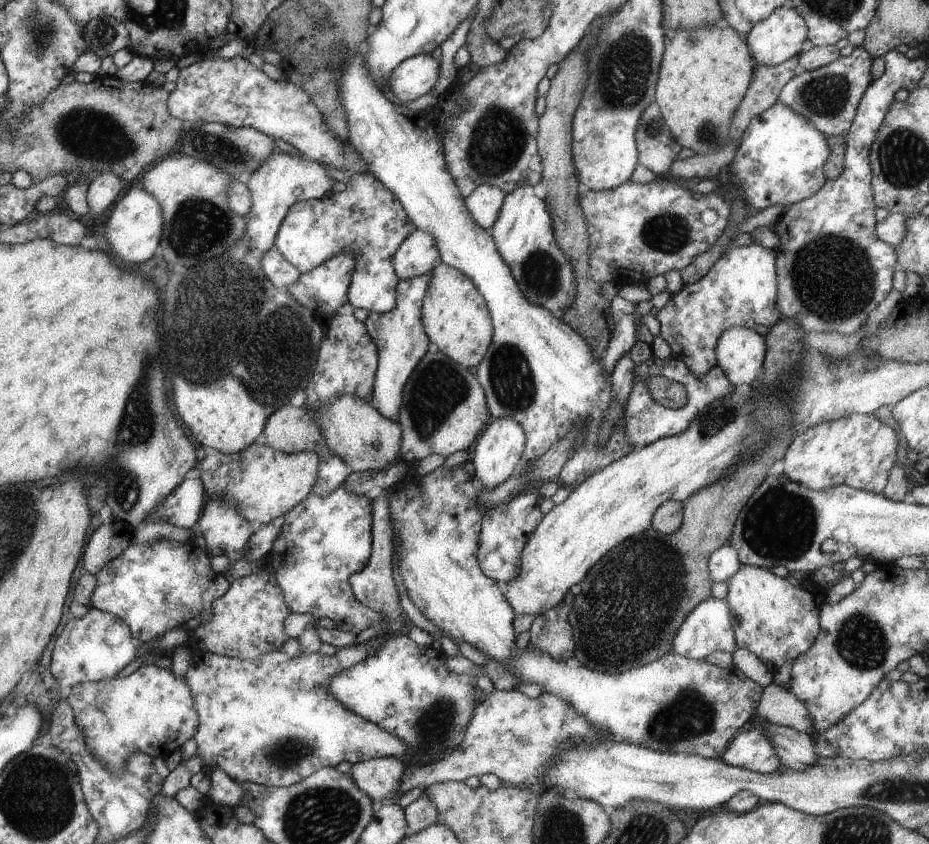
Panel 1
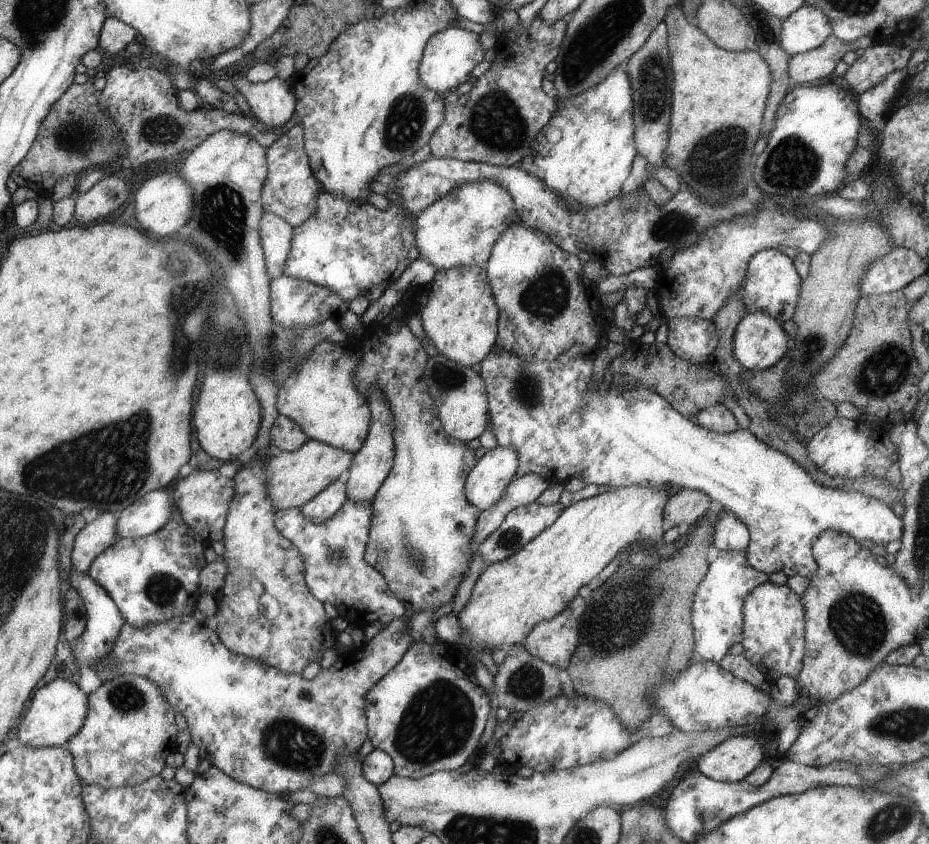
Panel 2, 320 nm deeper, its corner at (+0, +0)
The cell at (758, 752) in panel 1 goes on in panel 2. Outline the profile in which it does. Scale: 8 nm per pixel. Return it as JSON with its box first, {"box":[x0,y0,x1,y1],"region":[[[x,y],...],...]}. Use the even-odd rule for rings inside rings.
{"box":[695,735,764,783],"region":[[[732,735],[706,751],[695,767],[715,781],[735,783],[745,778],[764,760],[762,744],[751,735]]]}

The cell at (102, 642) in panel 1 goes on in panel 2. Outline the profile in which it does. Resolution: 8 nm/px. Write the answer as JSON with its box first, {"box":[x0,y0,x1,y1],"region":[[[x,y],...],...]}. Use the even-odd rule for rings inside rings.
{"box":[70,569,125,672],"region":[[[72,569],[70,573],[70,584],[84,600],[87,624],[86,630],[79,636],[79,644],[76,650],[72,650],[79,672],[86,668],[93,669],[93,666],[107,653],[114,644],[116,637],[119,635],[122,625],[125,623],[123,616],[118,610],[117,604],[110,598],[110,595],[88,574]]]}

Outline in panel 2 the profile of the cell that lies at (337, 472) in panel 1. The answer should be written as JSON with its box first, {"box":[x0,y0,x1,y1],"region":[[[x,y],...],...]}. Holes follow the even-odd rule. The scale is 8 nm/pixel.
{"box":[300,478,347,524],"region":[[[345,478],[338,479],[316,495],[314,499],[303,504],[300,510],[308,520],[322,524],[331,519],[347,502],[346,488]]]}

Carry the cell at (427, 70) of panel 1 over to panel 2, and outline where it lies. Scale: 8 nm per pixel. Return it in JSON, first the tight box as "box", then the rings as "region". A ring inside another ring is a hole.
{"box":[419,25,486,92],"region":[[[454,25],[432,35],[423,52],[423,60],[419,64],[423,83],[436,92],[467,86],[472,76],[471,72],[484,60],[486,52],[482,38],[478,38],[478,35]]]}

